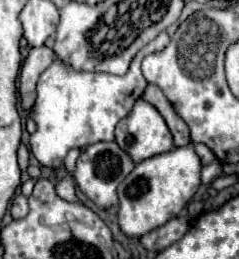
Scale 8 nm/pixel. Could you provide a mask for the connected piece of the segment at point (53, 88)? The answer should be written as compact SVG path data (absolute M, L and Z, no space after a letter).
M161 32L153 42L143 46L137 56L131 60L127 74L113 76L105 72L77 72L67 62L55 60L37 82L37 102L35 102L35 122L37 130L29 138L31 154L39 160L41 166L59 170L71 148L85 150L89 144L101 140L115 140L113 130L117 122L131 112L135 100L141 98L147 80L141 74L141 60L147 54L163 50L169 42L167 32Z

